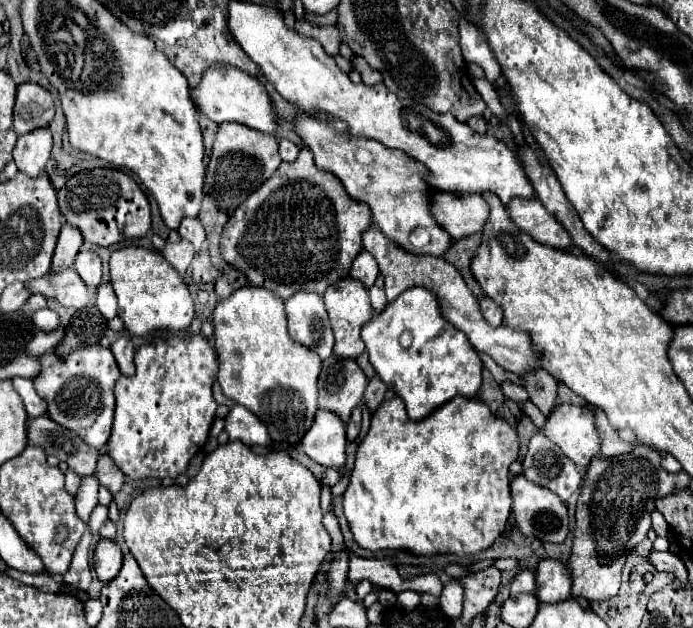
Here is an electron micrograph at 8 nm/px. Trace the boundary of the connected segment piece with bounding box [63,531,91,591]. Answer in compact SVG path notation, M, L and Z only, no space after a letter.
M87 531L83 535L83 539L79 541L77 549L75 549L73 563L71 563L69 571L63 575L65 585L69 585L71 589L79 589L79 591L87 591L89 589L89 583L91 583L91 569L89 569L89 561L87 561L89 545L91 545L91 535Z

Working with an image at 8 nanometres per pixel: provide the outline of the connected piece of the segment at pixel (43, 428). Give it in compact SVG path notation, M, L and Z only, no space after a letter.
M33 417L27 421L29 445L41 447L47 455L65 461L77 475L93 475L99 453L81 441L75 433L55 425L49 417Z

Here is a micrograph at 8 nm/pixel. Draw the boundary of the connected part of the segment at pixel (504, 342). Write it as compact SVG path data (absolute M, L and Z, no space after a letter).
M371 225L363 233L363 247L365 247L365 251L369 251L375 257L375 261L379 265L379 271L385 279L385 293L387 293L389 301L397 299L397 295L401 295L403 291L407 291L411 287L425 287L437 295L439 311L441 311L443 319L447 319L451 325L455 325L459 331L463 331L477 351L491 355L497 361L497 365L501 365L505 371L519 375L519 373L539 367L539 361L535 361L535 353L531 353L531 339L527 337L527 333L519 333L519 331L507 329L507 327L491 329L483 321L483 315L479 311L479 301L475 299L475 295L471 293L467 283L463 281L457 267L453 267L451 263L447 263L441 257L425 257L425 255L405 253L395 243L387 241L387 237L383 237L379 227L375 227L375 225Z

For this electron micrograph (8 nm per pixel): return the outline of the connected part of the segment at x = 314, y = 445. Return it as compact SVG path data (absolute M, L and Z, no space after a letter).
M319 409L311 429L299 441L299 449L323 467L341 469L345 465L345 425L333 413Z

